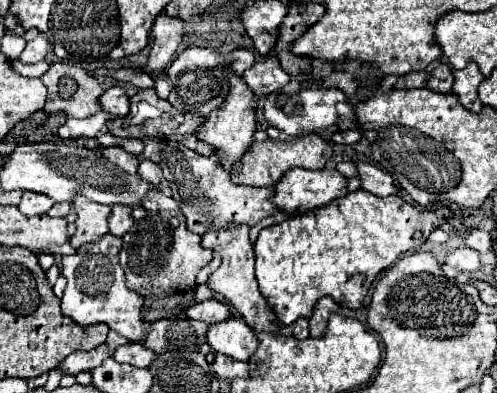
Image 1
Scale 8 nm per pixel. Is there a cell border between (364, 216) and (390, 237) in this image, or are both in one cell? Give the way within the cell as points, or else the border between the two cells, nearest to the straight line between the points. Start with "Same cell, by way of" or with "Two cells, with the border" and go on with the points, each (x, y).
Same cell, by way of (375, 228)

